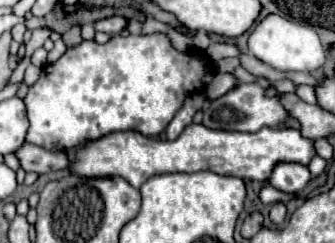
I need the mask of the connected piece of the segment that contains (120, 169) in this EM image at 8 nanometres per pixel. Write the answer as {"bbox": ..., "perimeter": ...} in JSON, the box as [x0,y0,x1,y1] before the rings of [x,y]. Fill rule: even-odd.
{"bbox":[62,123,316,187],"perimeter":[[[202,123],[188,125],[182,131],[182,135],[174,141],[146,137],[138,131],[114,131],[96,141],[84,141],[70,151],[62,149],[62,153],[70,157],[70,173],[74,175],[80,175],[80,177],[116,177],[118,175],[118,177],[124,177],[132,187],[140,187],[148,177],[158,175],[158,173],[196,173],[196,171],[212,171],[218,175],[234,175],[240,179],[268,181],[272,167],[276,163],[292,161],[292,163],[308,165],[308,161],[316,155],[312,141],[304,139],[298,133],[298,129],[292,129],[292,127],[278,127],[278,129],[264,127],[258,133],[238,133],[238,131],[214,131],[214,129],[204,127]]]}

